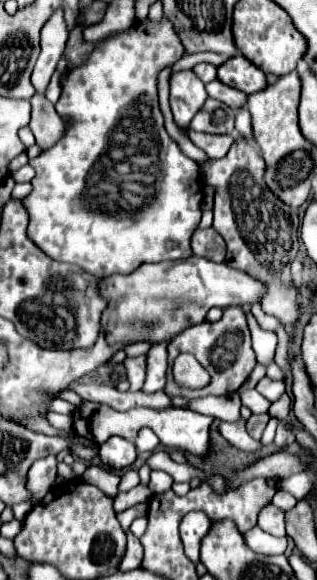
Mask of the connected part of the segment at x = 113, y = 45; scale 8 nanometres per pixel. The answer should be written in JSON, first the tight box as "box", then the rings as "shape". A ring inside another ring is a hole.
{"box":[24,17,204,277],"shape":[[[148,17],[126,31],[106,37],[86,55],[82,65],[62,75],[62,95],[56,103],[56,111],[64,121],[64,135],[54,147],[30,159],[36,177],[32,179],[32,193],[24,199],[24,207],[30,215],[28,237],[52,259],[76,263],[92,275],[108,277],[112,273],[132,273],[132,269],[138,269],[142,263],[188,257],[188,241],[200,223],[204,181],[200,165],[186,157],[180,145],[168,135],[158,103],[160,71],[176,63],[184,53],[186,49],[172,21],[168,21],[168,17],[152,21]],[[104,189],[112,193],[118,189],[128,193],[128,197],[136,195],[136,203],[100,205],[96,197],[104,197]]]}

